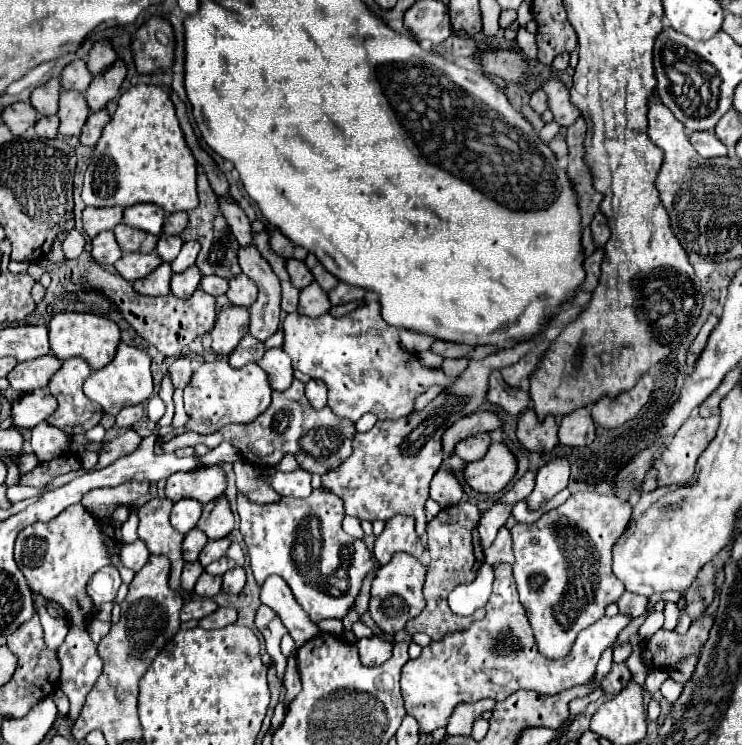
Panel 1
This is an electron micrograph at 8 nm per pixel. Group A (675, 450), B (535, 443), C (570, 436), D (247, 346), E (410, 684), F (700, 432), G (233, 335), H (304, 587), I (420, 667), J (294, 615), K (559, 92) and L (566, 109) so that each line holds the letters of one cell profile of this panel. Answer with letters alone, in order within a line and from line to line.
A F
B
C
D
E I
G
H
J
K L

